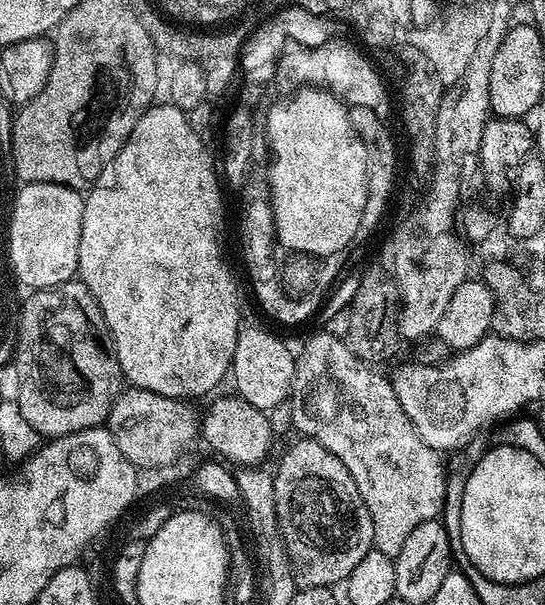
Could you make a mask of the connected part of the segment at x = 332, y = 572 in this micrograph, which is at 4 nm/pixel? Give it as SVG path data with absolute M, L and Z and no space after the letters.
M298 439L298 442L278 461L278 469L273 470L275 483L275 513L278 516L277 532L282 533L280 544L290 556L290 565L294 569L297 584L302 587L331 587L345 582L346 576L374 548L372 535L372 515L356 491L356 479L348 475L348 467L320 443L312 439Z

